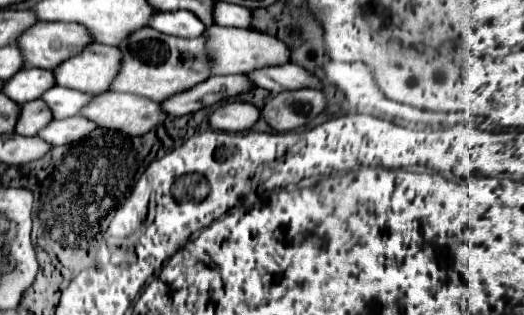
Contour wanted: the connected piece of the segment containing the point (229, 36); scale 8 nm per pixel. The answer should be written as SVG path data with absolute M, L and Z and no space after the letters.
M211 25L205 31L207 49L213 57L213 75L231 75L231 73L249 73L263 69L267 65L285 65L291 61L291 49L277 37L269 37L267 33L235 29L235 27L219 27Z

